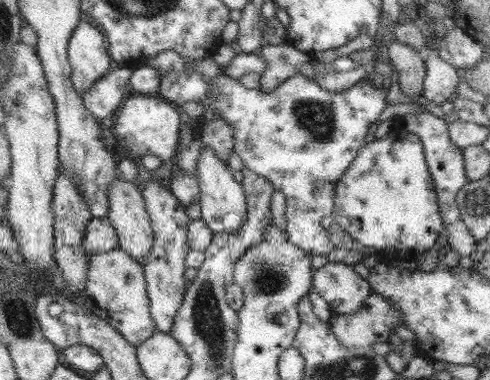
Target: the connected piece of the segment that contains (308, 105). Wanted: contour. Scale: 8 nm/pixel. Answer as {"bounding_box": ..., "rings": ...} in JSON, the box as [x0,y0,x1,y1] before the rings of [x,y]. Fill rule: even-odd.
{"bounding_box":[149,51,388,257],"rings":[[[162,51],[149,65],[164,72],[186,72],[192,68],[207,80],[211,91],[207,100],[202,102],[205,110],[211,108],[212,114],[220,115],[233,128],[233,150],[240,156],[245,166],[257,175],[273,184],[276,191],[285,196],[285,232],[287,239],[310,257],[328,256],[336,253],[336,249],[327,237],[327,230],[322,227],[322,218],[334,212],[335,186],[342,178],[344,171],[352,164],[358,150],[364,144],[368,128],[376,122],[388,104],[386,96],[388,83],[373,75],[366,75],[354,86],[344,92],[328,92],[316,81],[301,75],[292,75],[283,80],[272,92],[264,92],[259,88],[249,89],[242,86],[239,79],[225,76],[217,71],[211,57],[204,61],[188,61],[174,51]]]}

